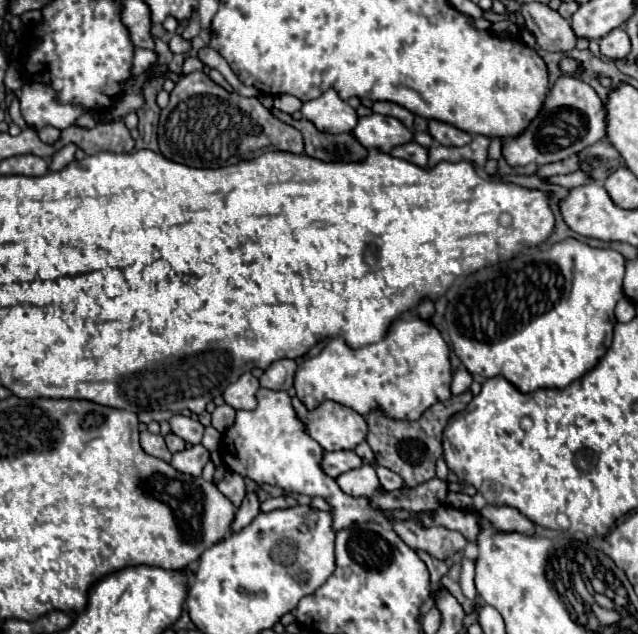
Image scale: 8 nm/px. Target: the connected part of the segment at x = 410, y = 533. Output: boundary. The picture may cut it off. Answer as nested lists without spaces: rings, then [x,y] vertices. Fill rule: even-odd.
[[[396,521],[392,525],[406,545],[416,551],[426,551],[436,559],[448,559],[466,547],[466,539],[460,533],[442,527],[422,529],[422,525],[414,525],[414,521]]]

